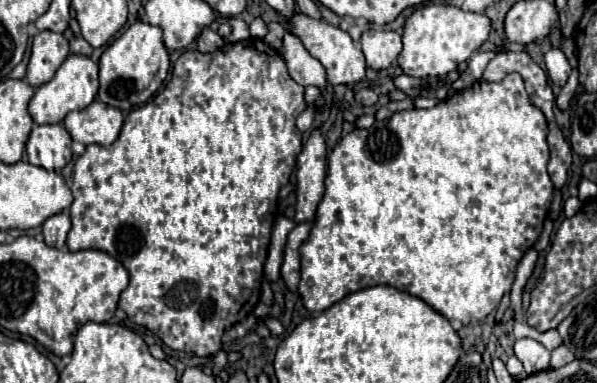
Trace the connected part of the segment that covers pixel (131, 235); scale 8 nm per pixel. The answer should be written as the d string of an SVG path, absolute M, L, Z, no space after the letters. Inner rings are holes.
M249 38L243 42L227 42L223 48L201 54L199 50L185 50L179 60L173 64L173 74L167 86L157 92L147 104L133 110L121 128L119 138L111 146L99 146L89 144L85 152L75 162L73 172L73 204L69 206L71 216L71 232L67 234L67 248L71 252L95 248L111 254L115 260L119 260L125 270L129 272L129 286L119 296L119 308L127 314L127 318L133 324L141 324L155 332L169 348L181 350L181 352L193 352L197 356L213 356L221 348L221 336L227 328L241 322L245 316L249 316L259 302L261 294L261 276L263 276L263 264L267 258L271 228L275 222L275 210L277 210L277 194L279 190L289 182L293 168L295 168L295 156L301 152L303 136L295 126L297 116L307 108L303 100L305 88L297 84L279 56L271 46L267 46L263 40Z

